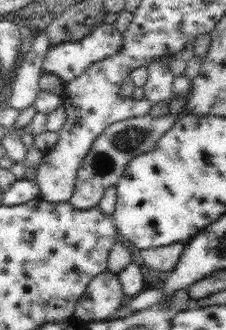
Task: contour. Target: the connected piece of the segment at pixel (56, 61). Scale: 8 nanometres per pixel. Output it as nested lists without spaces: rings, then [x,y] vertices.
[[[102,23],[82,40],[51,45],[43,62],[44,73],[56,74],[64,83],[70,82],[92,63],[114,55],[123,40],[122,32],[114,24]]]

